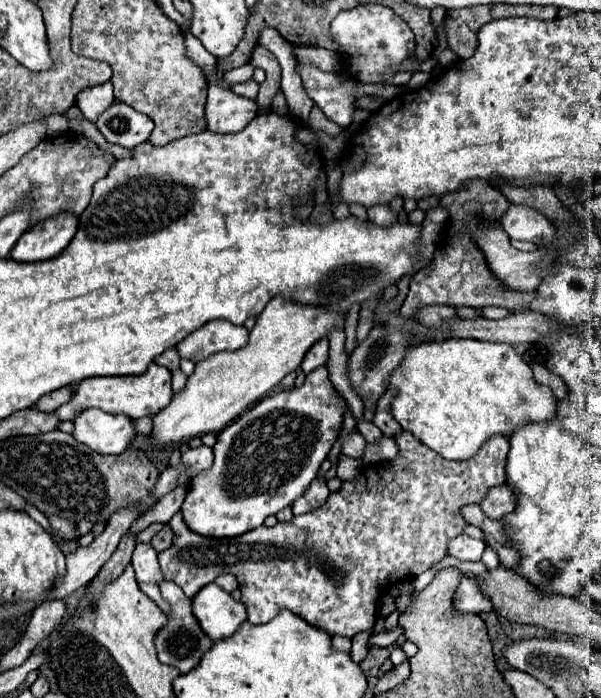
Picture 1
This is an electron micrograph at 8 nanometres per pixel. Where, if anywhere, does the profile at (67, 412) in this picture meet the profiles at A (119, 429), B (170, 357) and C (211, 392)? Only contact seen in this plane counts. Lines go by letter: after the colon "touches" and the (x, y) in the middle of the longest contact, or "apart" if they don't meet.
A: touches (107, 412)
B: touches (162, 366)
C: touches (164, 406)

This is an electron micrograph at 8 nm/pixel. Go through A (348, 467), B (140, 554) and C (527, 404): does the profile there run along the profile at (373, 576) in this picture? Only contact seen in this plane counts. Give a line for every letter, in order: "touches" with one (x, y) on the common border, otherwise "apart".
A: touches (355, 475)
B: touches (158, 566)
C: touches (443, 456)

